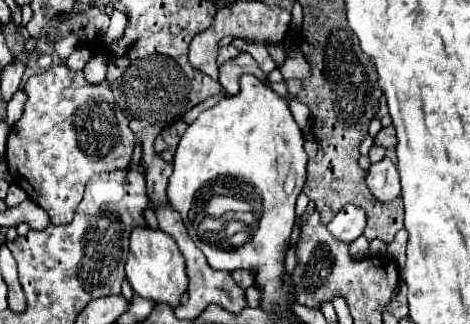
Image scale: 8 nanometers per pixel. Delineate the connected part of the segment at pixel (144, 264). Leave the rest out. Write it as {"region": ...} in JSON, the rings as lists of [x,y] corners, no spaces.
{"region":[[[151,228],[133,230],[131,250],[125,262],[125,276],[137,296],[153,300],[155,304],[169,304],[171,308],[177,308],[181,304],[181,296],[187,292],[183,254],[179,252],[175,240],[161,230],[151,230]]]}

